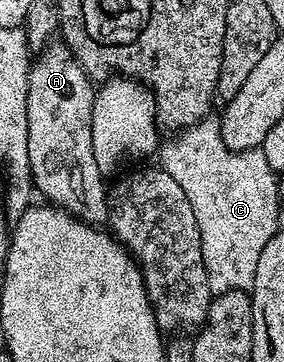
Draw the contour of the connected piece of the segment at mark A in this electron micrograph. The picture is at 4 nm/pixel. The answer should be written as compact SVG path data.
M62 42L48 43L36 56L30 61L28 70L28 152L32 182L38 195L43 195L40 197L44 201L50 202L56 208L62 208L70 216L84 220L86 224L102 225L109 216L109 188L106 183L103 185L105 176L97 168L93 156L93 104L96 85Z

